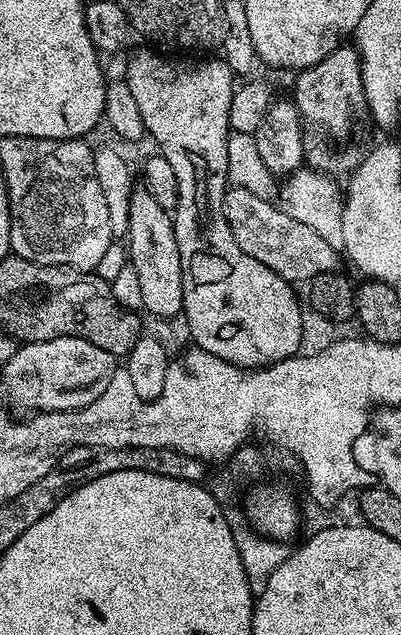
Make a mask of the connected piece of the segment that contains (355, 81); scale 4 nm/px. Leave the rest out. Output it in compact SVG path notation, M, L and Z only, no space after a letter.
M342 45L337 47L330 53L327 57L323 57L323 61L319 61L315 65L311 65L310 67L306 67L304 71L296 72L295 78L297 79L293 83L293 95L291 95L291 102L297 106L297 113L301 118L301 122L303 124L303 130L305 133L305 157L306 160L311 164L314 163L316 170L321 173L329 173L332 172L334 169L333 166L336 165L337 162L340 161L341 155L337 151L333 151L333 143L332 139L345 139L348 137L349 134L353 131L353 118L357 115L357 107L358 111L359 108L362 106L365 94L363 93L363 77L361 76L361 59L357 56L357 48L353 45Z

